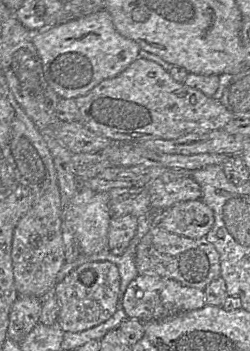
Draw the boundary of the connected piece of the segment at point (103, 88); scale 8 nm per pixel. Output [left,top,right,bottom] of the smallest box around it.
[75,57,234,142]

